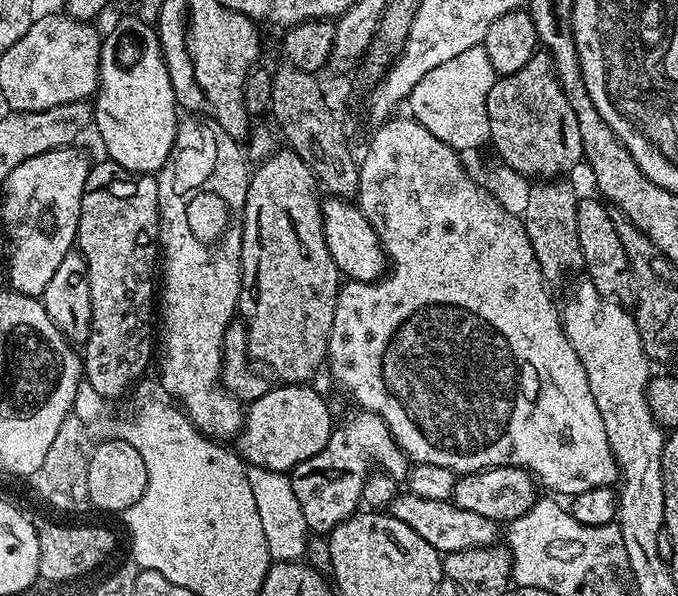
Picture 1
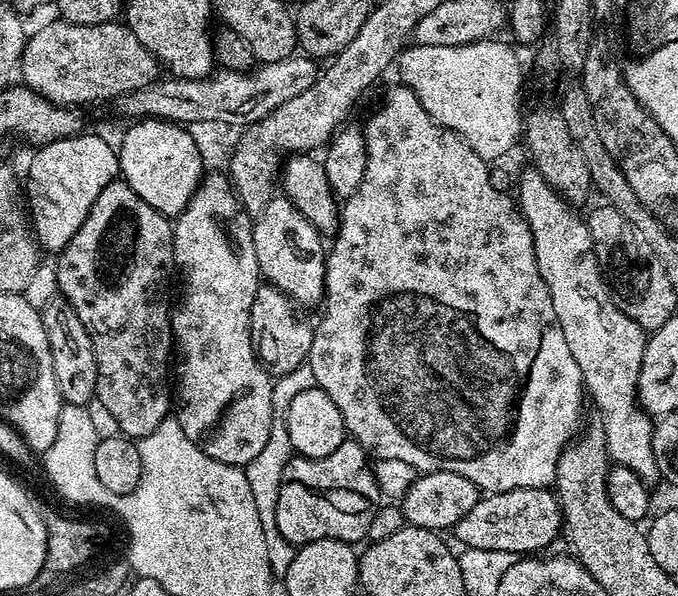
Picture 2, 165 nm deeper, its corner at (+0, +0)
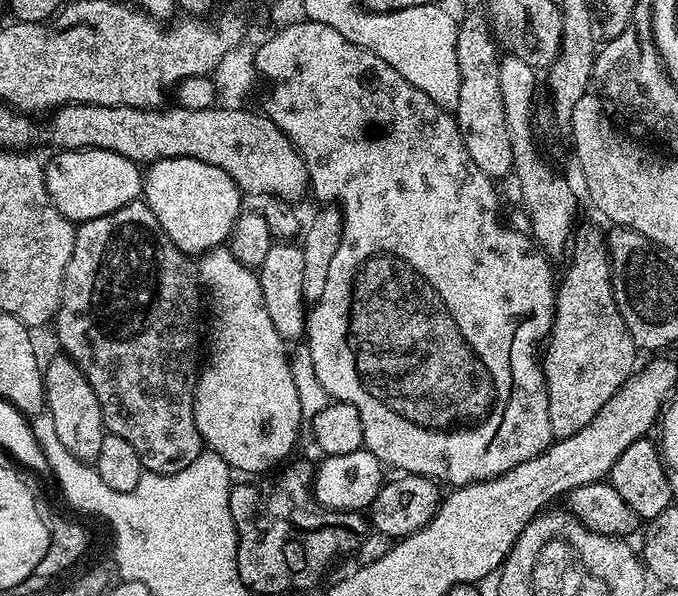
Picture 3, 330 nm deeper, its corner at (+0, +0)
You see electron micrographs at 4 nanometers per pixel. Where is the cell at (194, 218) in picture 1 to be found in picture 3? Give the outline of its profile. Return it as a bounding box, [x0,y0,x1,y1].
[194,246,302,472]

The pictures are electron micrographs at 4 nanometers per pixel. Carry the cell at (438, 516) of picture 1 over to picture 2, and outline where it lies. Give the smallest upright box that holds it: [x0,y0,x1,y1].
[454,488,561,554]

